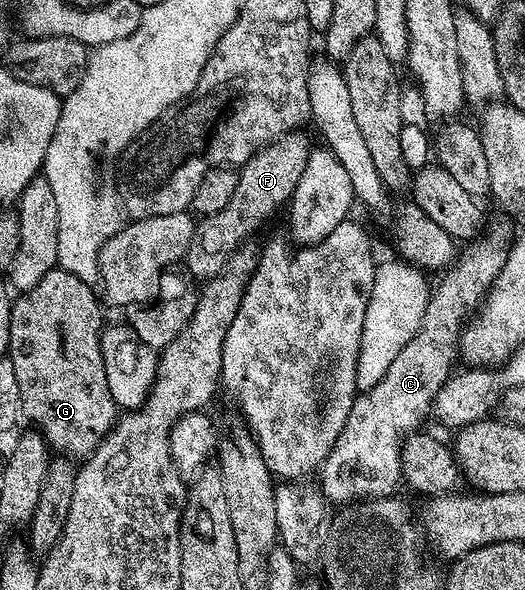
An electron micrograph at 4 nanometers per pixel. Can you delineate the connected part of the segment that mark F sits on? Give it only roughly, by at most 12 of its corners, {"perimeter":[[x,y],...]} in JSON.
{"perimeter":[[298,131],[241,166],[236,195],[194,226],[184,258],[205,283],[289,202],[312,143]]}

